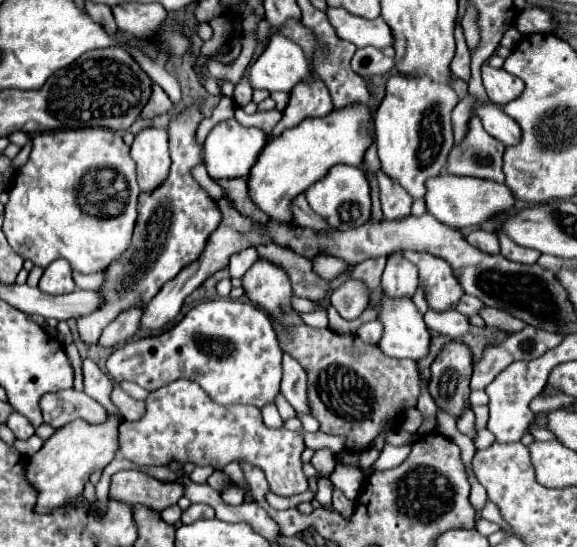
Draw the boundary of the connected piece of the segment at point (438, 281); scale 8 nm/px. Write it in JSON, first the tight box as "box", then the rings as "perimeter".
{"box":[403,251,465,311],"perimeter":[[[403,251],[403,257],[417,265],[419,287],[427,295],[427,305],[431,311],[449,311],[461,301],[465,291],[445,259],[415,251]]]}

